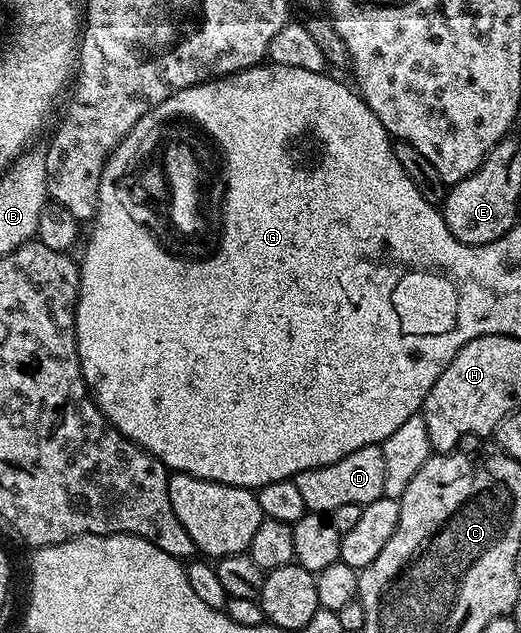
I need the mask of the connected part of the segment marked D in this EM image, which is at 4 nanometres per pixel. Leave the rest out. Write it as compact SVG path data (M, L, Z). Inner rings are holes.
M371 444L354 450L354 454L346 454L346 458L338 458L338 462L330 462L330 466L302 470L294 479L309 512L330 514L338 506L363 506L385 496L386 461L381 445Z

